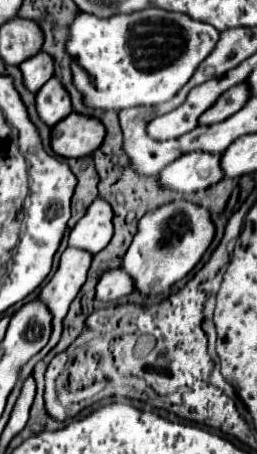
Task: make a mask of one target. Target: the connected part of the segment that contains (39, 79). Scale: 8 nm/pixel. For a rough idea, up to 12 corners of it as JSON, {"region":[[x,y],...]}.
{"region":[[44,51],[20,65],[24,87],[36,93],[52,77],[54,63]]}

